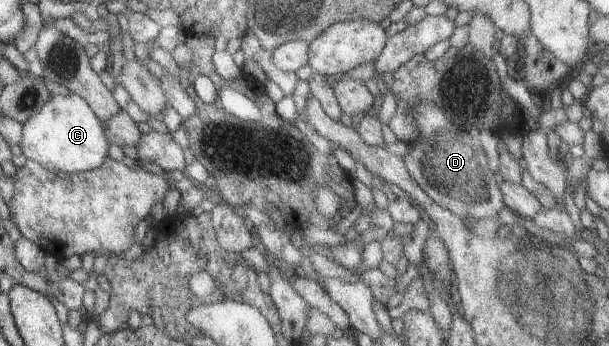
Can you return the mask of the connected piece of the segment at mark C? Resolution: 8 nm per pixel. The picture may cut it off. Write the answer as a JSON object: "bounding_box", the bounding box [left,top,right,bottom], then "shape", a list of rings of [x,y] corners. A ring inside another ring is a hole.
{"bounding_box":[19,95,110,174],"shape":[[[51,95],[50,99],[22,125],[19,148],[26,160],[32,160],[47,171],[71,174],[96,169],[108,158],[110,145],[104,134],[104,125],[93,114],[79,95],[67,97]]]}

